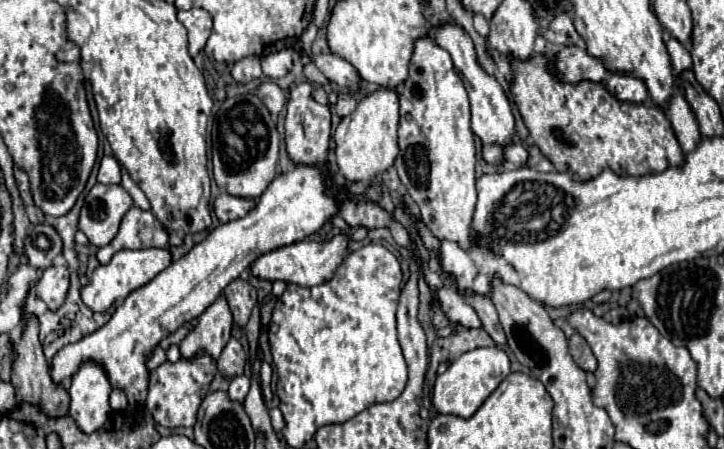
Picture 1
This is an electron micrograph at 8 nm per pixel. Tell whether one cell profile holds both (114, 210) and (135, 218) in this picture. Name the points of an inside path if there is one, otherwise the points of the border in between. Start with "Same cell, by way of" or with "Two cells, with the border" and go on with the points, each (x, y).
Two cells, with the border (98, 248), (109, 245), (112, 242), (112, 239), (116, 237), (122, 219), (125, 217), (125, 214), (130, 210), (130, 207), (132, 207), (133, 204)

